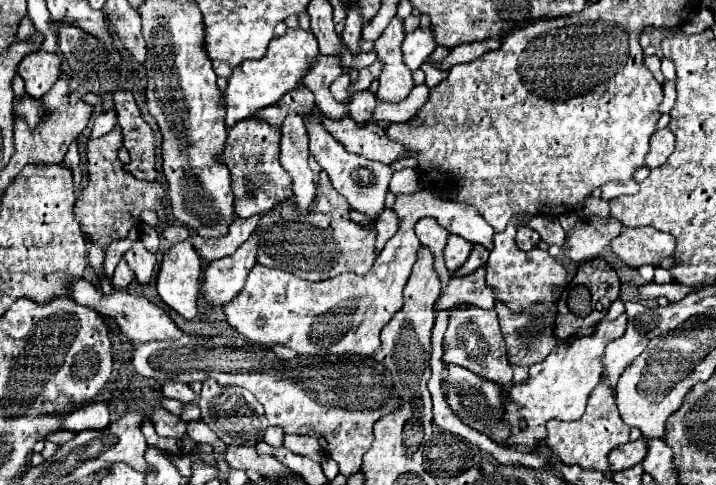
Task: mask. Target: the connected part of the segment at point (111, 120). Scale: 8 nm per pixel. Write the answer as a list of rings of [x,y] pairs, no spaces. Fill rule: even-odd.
[[[110,110],[108,114],[96,116],[94,126],[92,126],[90,132],[90,140],[92,140],[92,138],[100,138],[100,136],[110,134],[110,132],[114,130],[114,126],[116,126],[116,112],[114,112],[114,110]]]

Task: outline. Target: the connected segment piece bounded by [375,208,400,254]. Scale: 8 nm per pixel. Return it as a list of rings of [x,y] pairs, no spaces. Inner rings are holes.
[[[386,208],[386,210],[378,216],[378,220],[376,220],[378,238],[376,238],[375,248],[378,254],[382,251],[386,242],[396,234],[398,228],[400,228],[400,218],[398,218],[398,214],[396,214],[394,210]]]

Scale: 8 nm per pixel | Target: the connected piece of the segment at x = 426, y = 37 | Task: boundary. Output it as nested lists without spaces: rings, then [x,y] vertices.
[[[416,28],[414,32],[406,34],[406,40],[402,44],[402,54],[404,54],[404,64],[408,70],[418,70],[426,56],[436,48],[436,42],[432,38],[430,28]]]

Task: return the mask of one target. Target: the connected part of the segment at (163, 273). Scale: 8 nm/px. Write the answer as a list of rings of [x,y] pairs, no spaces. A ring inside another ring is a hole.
[[[190,240],[178,242],[172,248],[166,250],[164,262],[160,266],[158,278],[156,278],[156,288],[160,298],[180,316],[186,320],[194,320],[198,314],[198,298],[200,298],[200,276],[202,276],[202,258],[198,250],[192,246]]]

